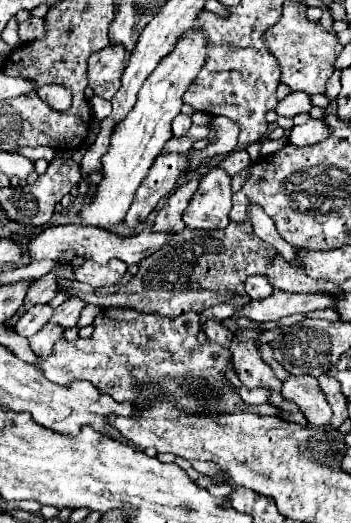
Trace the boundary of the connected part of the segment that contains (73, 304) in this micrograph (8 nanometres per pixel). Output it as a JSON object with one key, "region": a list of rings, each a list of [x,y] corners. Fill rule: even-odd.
{"region":[[[75,296],[75,298],[63,302],[59,308],[55,308],[55,312],[49,318],[49,322],[51,324],[59,324],[61,328],[73,328],[77,324],[79,314],[81,314],[83,308],[85,308],[85,302]]]}

